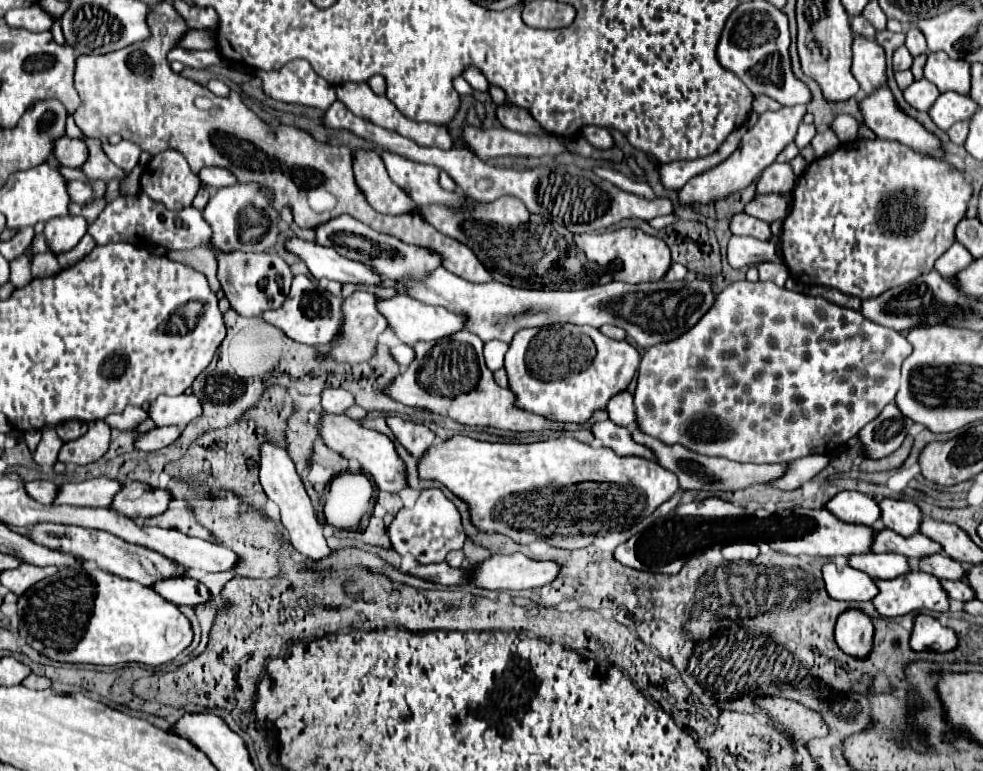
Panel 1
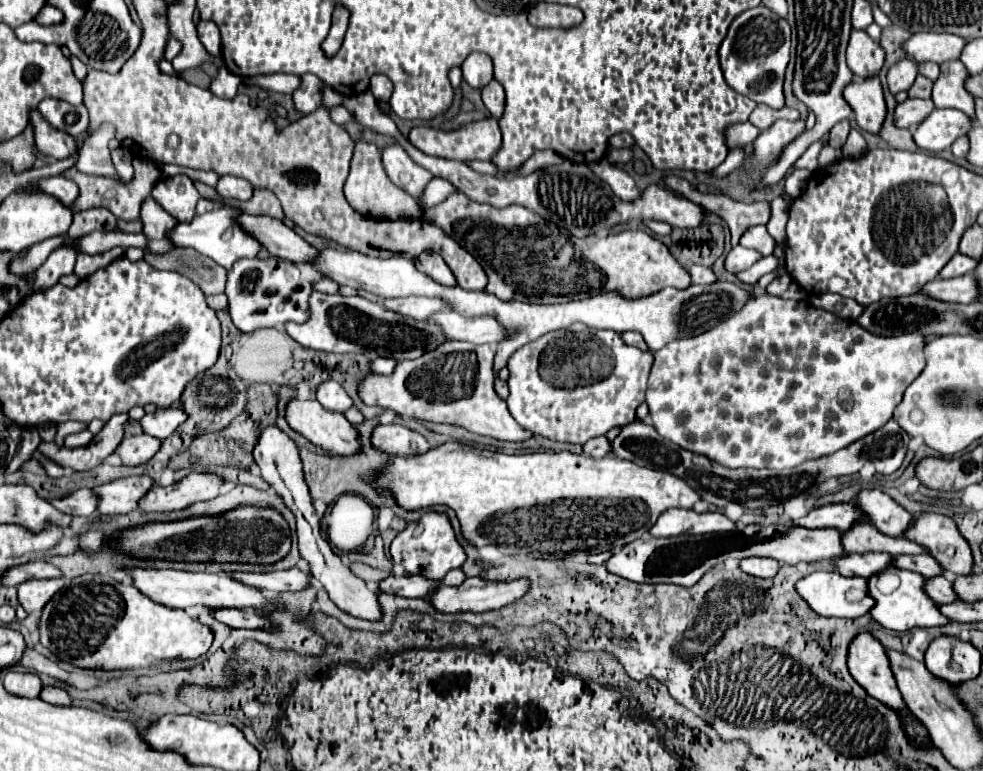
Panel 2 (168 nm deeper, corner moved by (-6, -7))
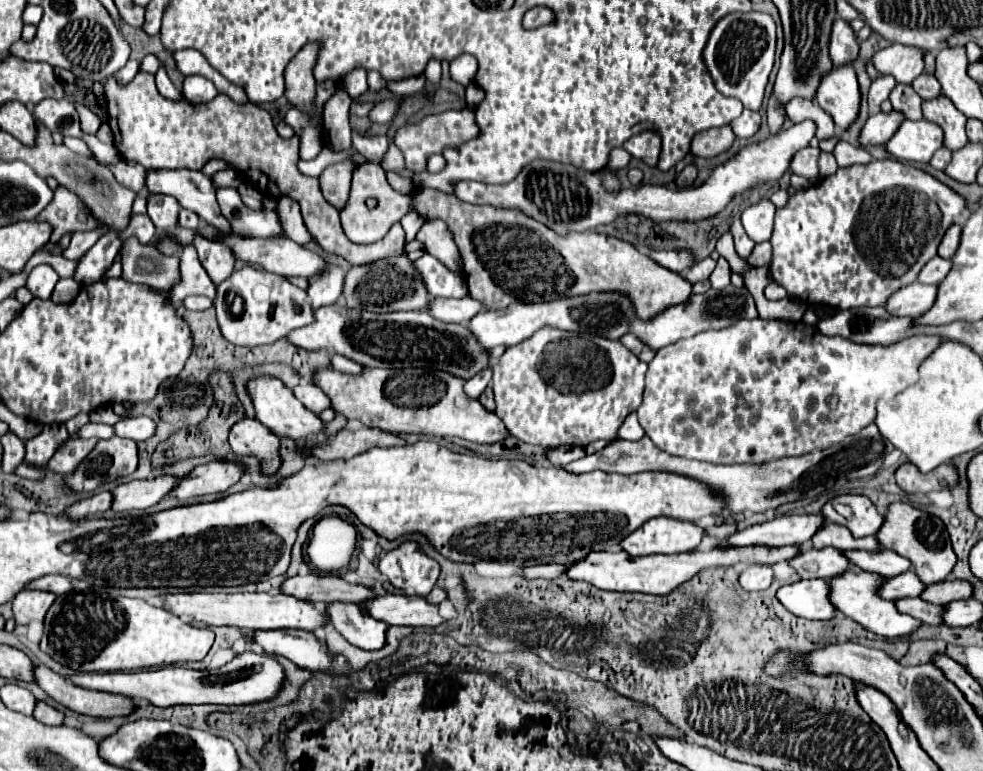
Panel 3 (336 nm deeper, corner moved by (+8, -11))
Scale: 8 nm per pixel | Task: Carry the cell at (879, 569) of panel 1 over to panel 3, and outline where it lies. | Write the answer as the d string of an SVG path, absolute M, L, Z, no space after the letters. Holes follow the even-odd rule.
M826 547L826 549L802 549L802 553L794 557L790 565L798 571L802 579L820 577L830 581L832 577L846 573L846 569L850 567L850 561L844 555L844 551Z

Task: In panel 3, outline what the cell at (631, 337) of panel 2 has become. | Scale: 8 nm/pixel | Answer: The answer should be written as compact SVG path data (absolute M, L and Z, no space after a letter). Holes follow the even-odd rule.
M628 333L628 335L622 335L622 337L620 337L620 343L622 343L626 349L630 349L638 359L642 359L642 361L646 361L646 363L654 357L654 351L650 351L636 335L630 335L630 333Z

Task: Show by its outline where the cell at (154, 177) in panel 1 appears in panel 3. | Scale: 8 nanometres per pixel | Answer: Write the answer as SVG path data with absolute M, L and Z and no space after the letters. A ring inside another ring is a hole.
M160 193L148 195L148 217L152 219L158 233L172 231L178 223L178 213L180 205L172 195L160 195Z

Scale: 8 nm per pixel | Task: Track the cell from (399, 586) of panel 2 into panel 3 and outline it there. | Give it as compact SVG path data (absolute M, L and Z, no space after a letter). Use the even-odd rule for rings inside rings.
M308 573L306 577L302 575L288 577L280 585L280 591L310 603L330 603L330 601L364 603L378 597L374 587L350 585L338 575L316 575L316 573Z

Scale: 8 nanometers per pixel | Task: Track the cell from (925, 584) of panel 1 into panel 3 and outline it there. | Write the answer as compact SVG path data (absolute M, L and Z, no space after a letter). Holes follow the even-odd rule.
M850 565L846 573L842 573L838 579L830 581L830 599L834 599L834 607L838 607L838 611L842 611L846 617L860 623L866 631L876 633L880 637L888 637L888 639L906 637L906 635L914 633L918 627L922 627L922 621L900 613L896 609L894 601L882 599L878 595L878 591L884 583L886 583L886 577L882 577L878 573L868 573L868 571L862 571L860 567Z

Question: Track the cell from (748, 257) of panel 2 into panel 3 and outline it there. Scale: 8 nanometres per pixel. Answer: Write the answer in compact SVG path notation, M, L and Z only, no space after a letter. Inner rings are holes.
M706 257L704 261L696 263L694 267L690 267L690 271L686 273L686 279L690 283L696 283L696 281L702 281L702 279L708 279L708 275L714 271L716 267L716 261L712 257Z

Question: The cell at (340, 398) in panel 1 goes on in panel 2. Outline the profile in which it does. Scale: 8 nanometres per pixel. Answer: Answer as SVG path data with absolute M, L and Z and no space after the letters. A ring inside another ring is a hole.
M324 381L316 387L316 399L320 401L320 405L328 411L336 411L336 413L344 413L346 409L352 407L352 399L348 397L348 393L336 383L336 381Z

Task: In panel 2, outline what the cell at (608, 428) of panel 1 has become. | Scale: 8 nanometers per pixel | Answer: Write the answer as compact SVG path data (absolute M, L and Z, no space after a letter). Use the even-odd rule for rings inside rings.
M606 437L590 439L590 441L586 441L586 443L582 445L582 453L588 455L588 457L594 457L594 459L606 457L606 455L610 453L610 449L612 449L612 447L610 447L610 443L608 443Z

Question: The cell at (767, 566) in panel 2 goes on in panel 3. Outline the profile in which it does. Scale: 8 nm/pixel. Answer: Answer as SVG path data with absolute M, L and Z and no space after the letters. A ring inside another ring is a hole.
M748 565L738 577L742 589L746 589L746 591L766 589L766 587L770 587L772 579L774 579L772 567L768 567L768 565Z

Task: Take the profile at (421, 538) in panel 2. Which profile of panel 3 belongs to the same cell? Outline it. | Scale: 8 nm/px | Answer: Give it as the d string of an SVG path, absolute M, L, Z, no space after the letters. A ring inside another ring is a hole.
M404 541L398 549L386 551L378 563L378 569L394 587L422 597L432 591L440 575L438 561L422 553L416 541Z

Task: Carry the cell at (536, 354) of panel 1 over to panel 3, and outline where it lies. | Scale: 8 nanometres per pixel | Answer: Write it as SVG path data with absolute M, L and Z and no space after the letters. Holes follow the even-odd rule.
M544 327L530 339L508 347L500 361L494 365L492 383L496 415L504 421L510 435L544 449L556 449L562 445L586 447L596 439L610 441L618 435L618 429L624 423L626 415L636 411L642 403L646 369L648 365L618 341Z

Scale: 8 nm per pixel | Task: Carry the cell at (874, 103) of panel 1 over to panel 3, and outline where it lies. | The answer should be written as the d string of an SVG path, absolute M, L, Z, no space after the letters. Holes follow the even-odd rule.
M852 65L832 69L824 75L816 101L834 119L834 123L846 131L860 113L860 87Z

